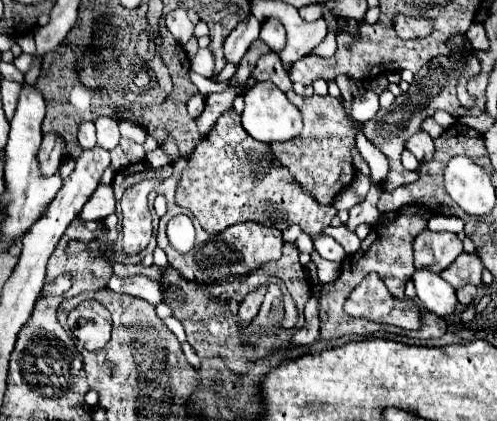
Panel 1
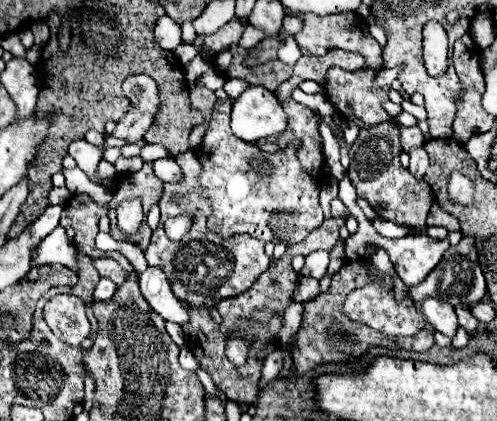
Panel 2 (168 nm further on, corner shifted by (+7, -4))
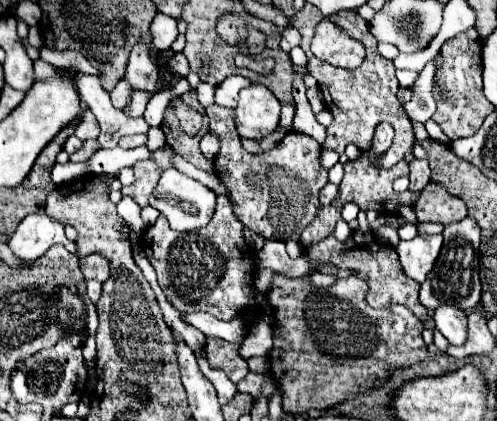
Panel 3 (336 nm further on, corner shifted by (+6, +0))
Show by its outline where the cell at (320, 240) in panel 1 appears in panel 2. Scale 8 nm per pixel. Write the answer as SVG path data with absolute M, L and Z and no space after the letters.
M316 251L310 253L304 261L304 267L298 271L300 277L314 277L314 279L322 279L328 271L328 253L326 251Z

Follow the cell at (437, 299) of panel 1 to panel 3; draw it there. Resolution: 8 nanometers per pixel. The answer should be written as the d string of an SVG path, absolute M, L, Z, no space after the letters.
M441 305L433 313L435 327L445 335L451 345L461 345L467 339L467 315L459 307Z

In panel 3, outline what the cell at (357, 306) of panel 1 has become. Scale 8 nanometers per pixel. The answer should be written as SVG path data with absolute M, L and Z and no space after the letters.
M353 231L353 235L349 237L349 241L340 242L333 235L329 235L329 239L323 239L321 243L317 243L315 247L309 247L309 251L305 251L313 263L331 263L340 269L359 269L365 271L367 275L367 303L373 309L387 309L391 305L405 305L407 309L411 309L415 313L415 317L419 321L425 321L429 317L427 309L421 307L417 295L419 295L419 283L409 279L403 271L401 271L401 263L399 257L395 253L393 247L381 243L379 239L373 239L373 233L359 233Z

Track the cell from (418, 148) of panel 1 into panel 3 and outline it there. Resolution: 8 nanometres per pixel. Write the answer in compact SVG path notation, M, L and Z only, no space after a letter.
M413 159L413 161L409 163L409 169L411 169L411 173L409 173L411 189L413 189L413 191L421 191L421 189L431 181L431 179L429 179L429 175L431 175L429 161L427 161L427 159Z

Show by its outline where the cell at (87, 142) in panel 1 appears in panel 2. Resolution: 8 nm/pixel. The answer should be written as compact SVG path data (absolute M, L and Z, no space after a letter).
M78 139L78 141L72 141L72 143L70 143L68 155L76 159L78 167L88 175L88 179L90 179L92 183L100 183L100 179L98 179L98 175L96 175L96 169L98 169L98 163L102 161L104 149L106 149L106 147L96 147L96 145L90 145L90 143L84 141L84 139Z

